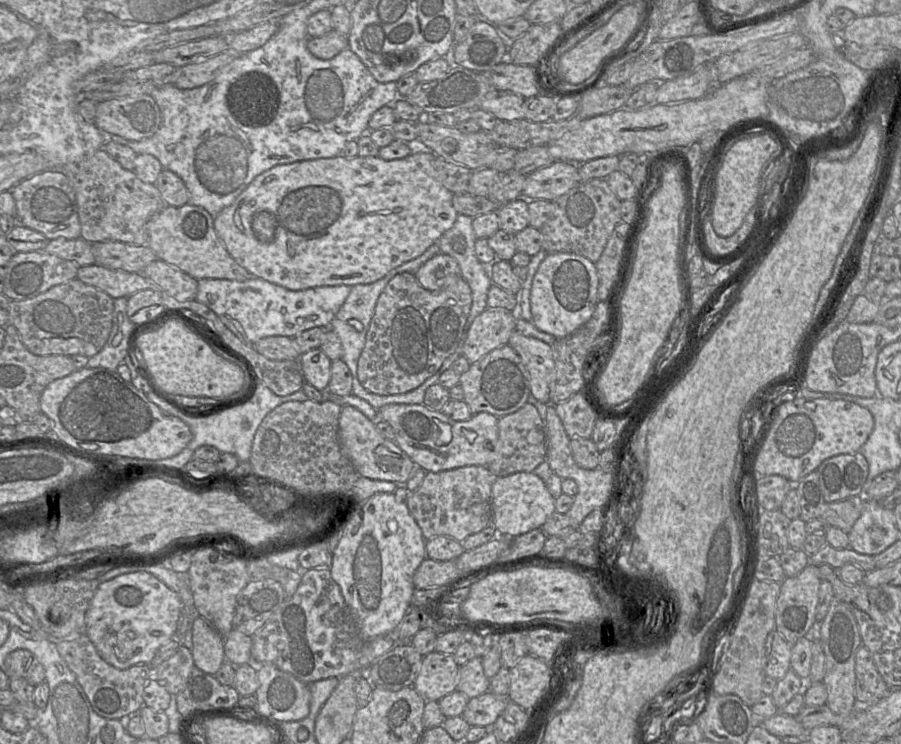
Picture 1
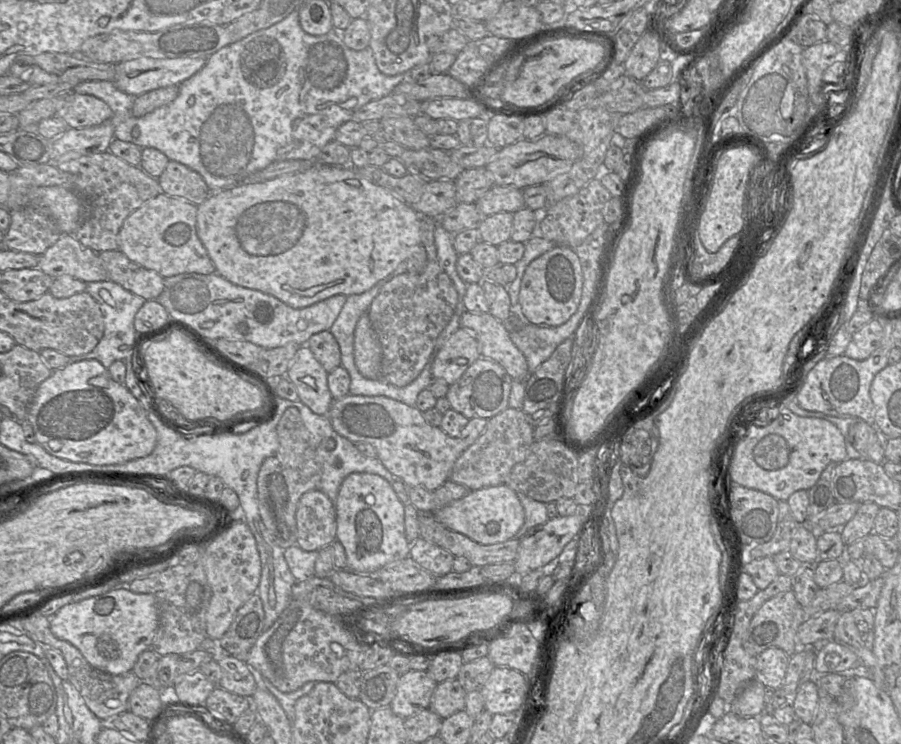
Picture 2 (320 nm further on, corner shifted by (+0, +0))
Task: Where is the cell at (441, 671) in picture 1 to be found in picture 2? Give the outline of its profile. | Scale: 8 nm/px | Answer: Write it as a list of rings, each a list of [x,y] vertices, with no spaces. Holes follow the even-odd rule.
[[[410,669],[400,675],[396,695],[390,704],[392,711],[406,719],[429,708],[437,685],[428,671]]]

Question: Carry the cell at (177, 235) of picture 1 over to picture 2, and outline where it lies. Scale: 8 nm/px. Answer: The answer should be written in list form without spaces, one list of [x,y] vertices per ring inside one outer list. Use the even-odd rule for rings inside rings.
[[[161,193],[146,201],[125,219],[118,234],[118,249],[131,261],[154,270],[163,278],[189,273],[213,274],[216,272],[215,266],[197,235],[196,217],[195,204]]]

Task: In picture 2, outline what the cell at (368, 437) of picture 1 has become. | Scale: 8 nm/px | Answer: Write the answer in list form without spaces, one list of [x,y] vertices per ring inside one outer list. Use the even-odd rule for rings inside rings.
[[[506,484],[470,490],[462,498],[437,508],[433,491],[421,486],[407,486],[409,502],[420,514],[433,514],[445,527],[481,544],[496,544],[513,538],[524,523],[524,509],[517,493]]]

